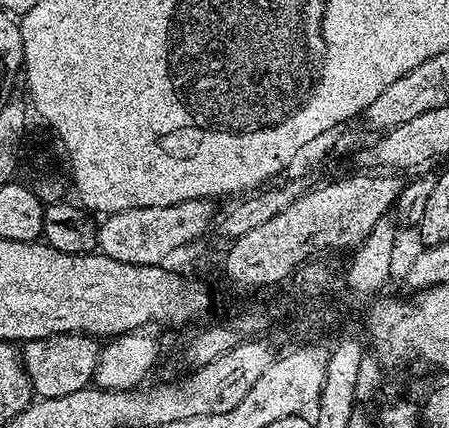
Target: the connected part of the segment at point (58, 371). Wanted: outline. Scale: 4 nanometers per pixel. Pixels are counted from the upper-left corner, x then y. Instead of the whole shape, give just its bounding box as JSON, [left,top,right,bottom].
[23,333,101,398]

